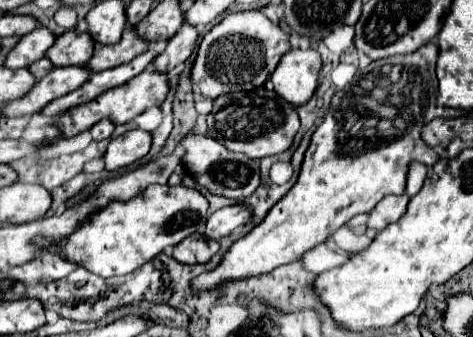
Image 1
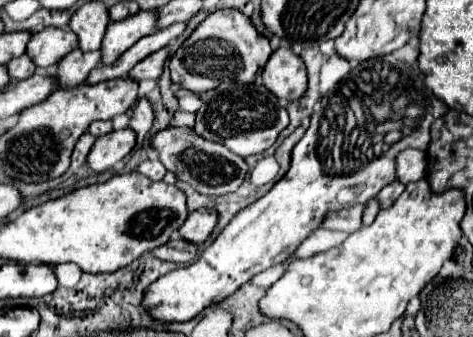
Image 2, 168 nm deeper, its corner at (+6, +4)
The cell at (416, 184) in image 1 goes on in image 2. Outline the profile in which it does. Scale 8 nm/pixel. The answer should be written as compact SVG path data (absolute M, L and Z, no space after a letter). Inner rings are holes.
M402 150L396 158L396 174L402 184L426 176L426 154L422 150Z

